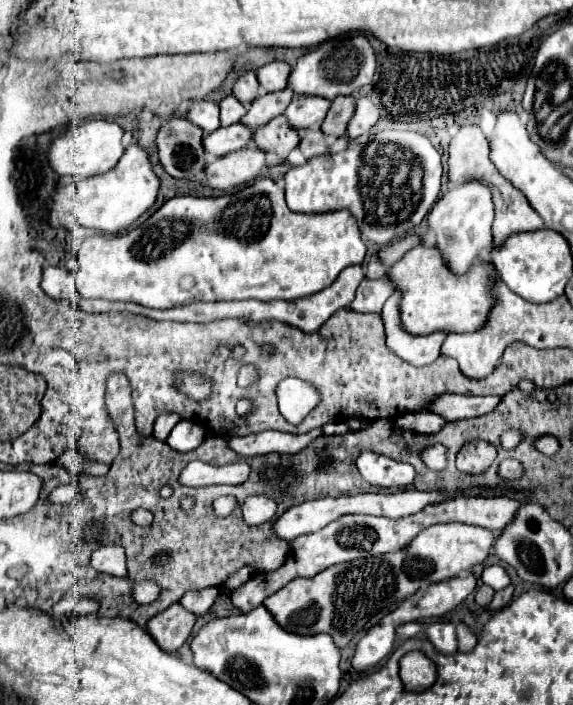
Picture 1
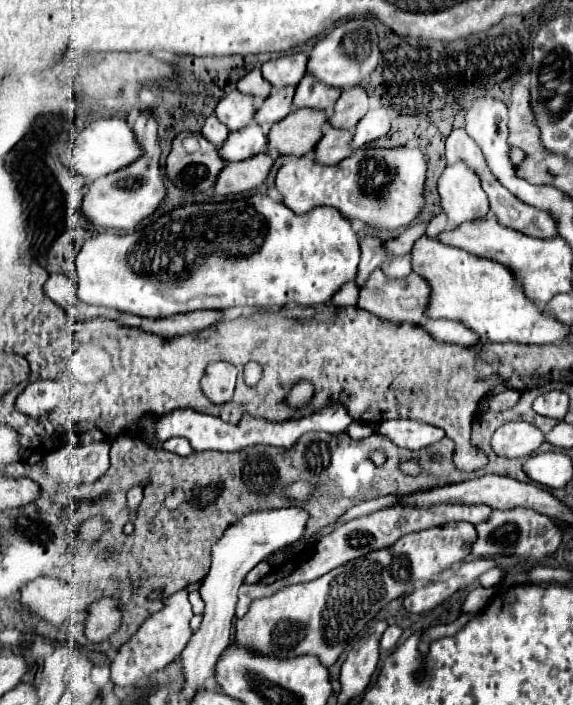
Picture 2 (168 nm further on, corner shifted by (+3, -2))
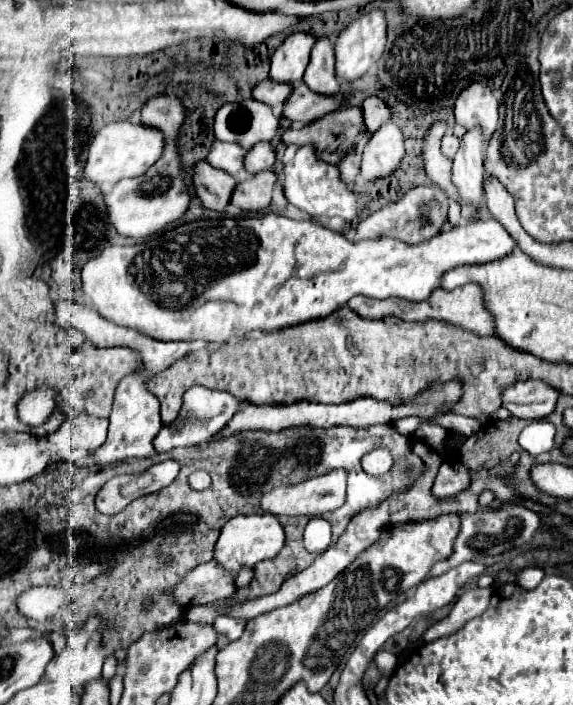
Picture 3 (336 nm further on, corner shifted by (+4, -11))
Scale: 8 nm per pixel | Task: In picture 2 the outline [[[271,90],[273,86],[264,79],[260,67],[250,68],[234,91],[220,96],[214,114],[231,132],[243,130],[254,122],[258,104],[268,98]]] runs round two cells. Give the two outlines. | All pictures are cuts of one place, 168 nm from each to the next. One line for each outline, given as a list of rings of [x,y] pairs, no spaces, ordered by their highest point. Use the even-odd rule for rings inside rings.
[[[260,67],[248,69],[246,75],[237,82],[236,88],[238,91],[242,92],[242,94],[252,96],[256,104],[268,98],[271,90],[273,90],[273,86],[270,82],[267,82],[262,76]]]
[[[237,88],[220,96],[215,106],[215,115],[231,132],[243,130],[254,122],[258,104],[249,94],[242,94]]]

